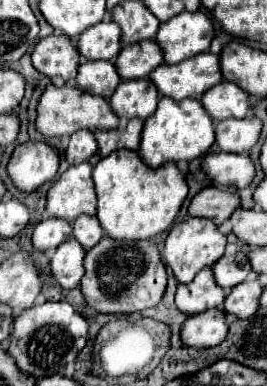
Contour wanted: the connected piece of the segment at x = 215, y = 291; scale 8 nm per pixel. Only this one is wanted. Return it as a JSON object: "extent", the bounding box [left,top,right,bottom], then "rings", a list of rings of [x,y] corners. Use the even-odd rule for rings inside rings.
{"extent":[175,269,227,315],"rings":[[[203,269],[201,273],[197,273],[197,277],[191,283],[177,287],[175,305],[179,311],[187,315],[197,315],[203,313],[205,309],[223,307],[225,295],[227,293],[215,283],[213,271]]]}

